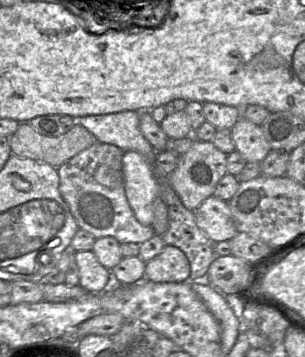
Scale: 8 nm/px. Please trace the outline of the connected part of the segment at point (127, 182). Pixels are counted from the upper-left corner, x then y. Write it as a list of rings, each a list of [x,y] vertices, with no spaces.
[[[126,151],[122,158],[125,195],[136,219],[151,226],[154,218],[153,202],[159,197],[159,183],[143,155]]]

